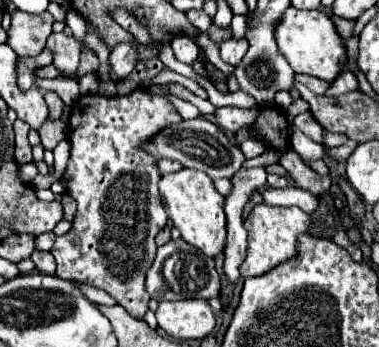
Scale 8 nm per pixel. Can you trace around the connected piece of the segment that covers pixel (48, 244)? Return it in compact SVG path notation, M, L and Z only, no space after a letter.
M41 233L41 235L37 235L37 239L35 239L35 249L51 251L53 241L55 241L55 233Z

